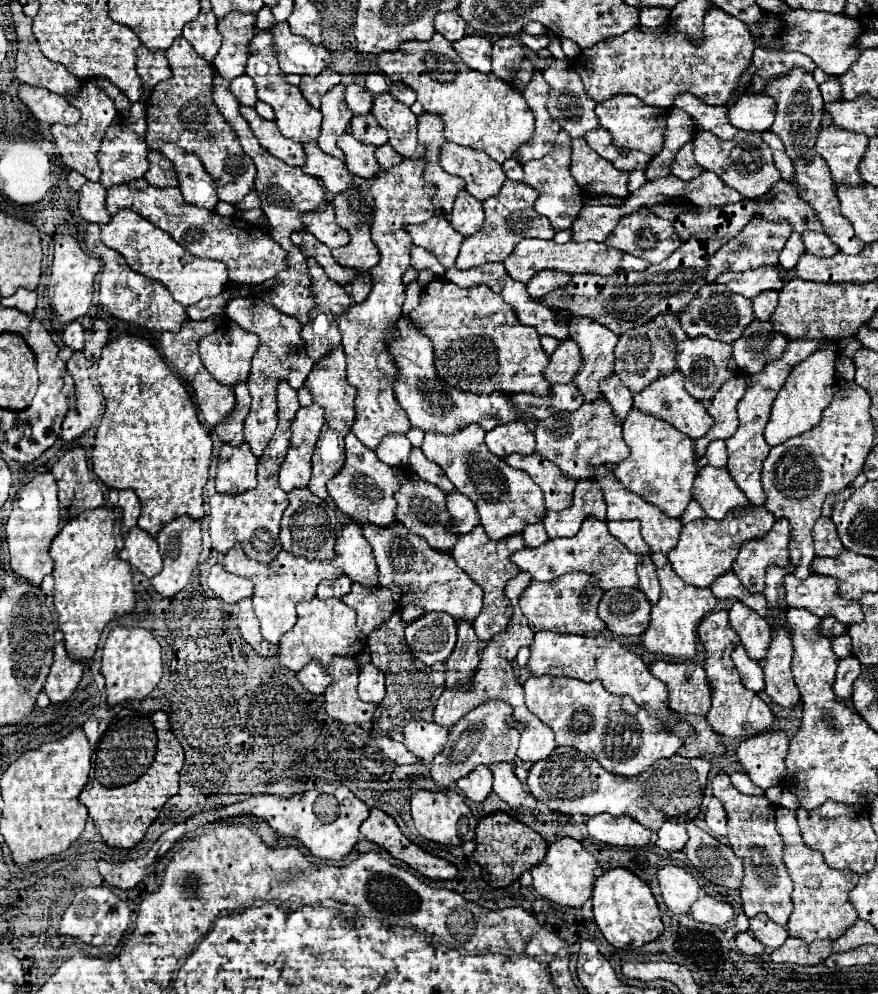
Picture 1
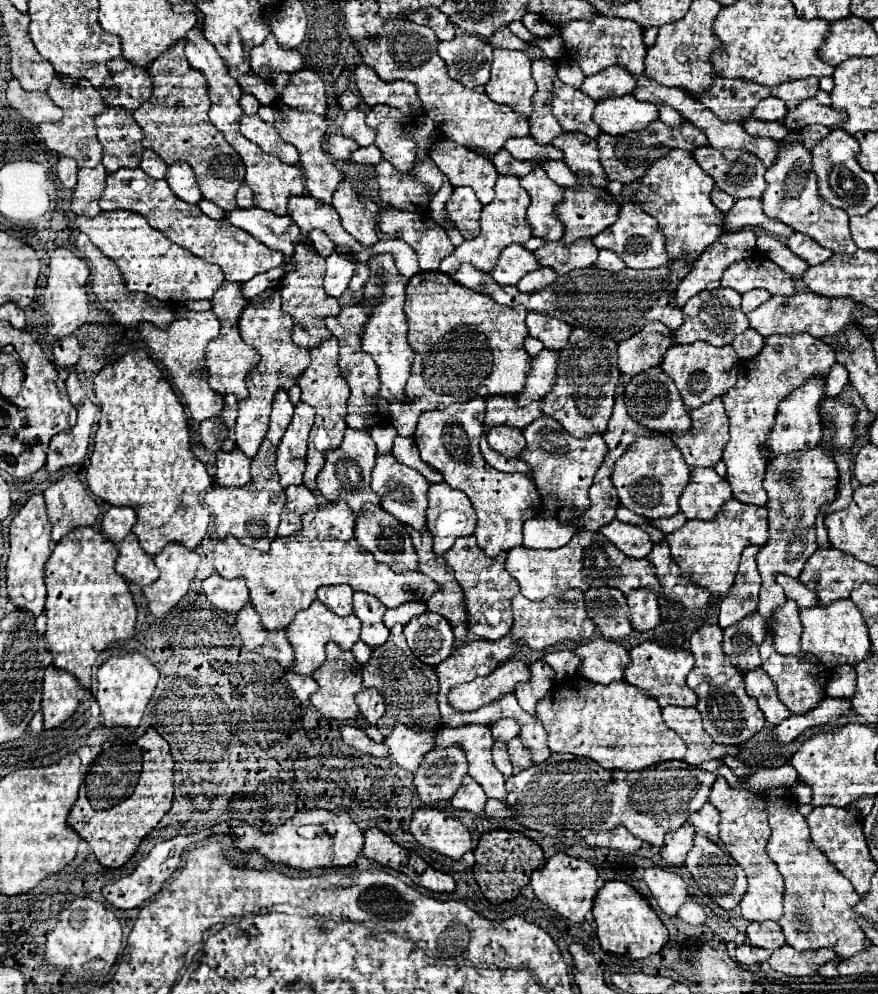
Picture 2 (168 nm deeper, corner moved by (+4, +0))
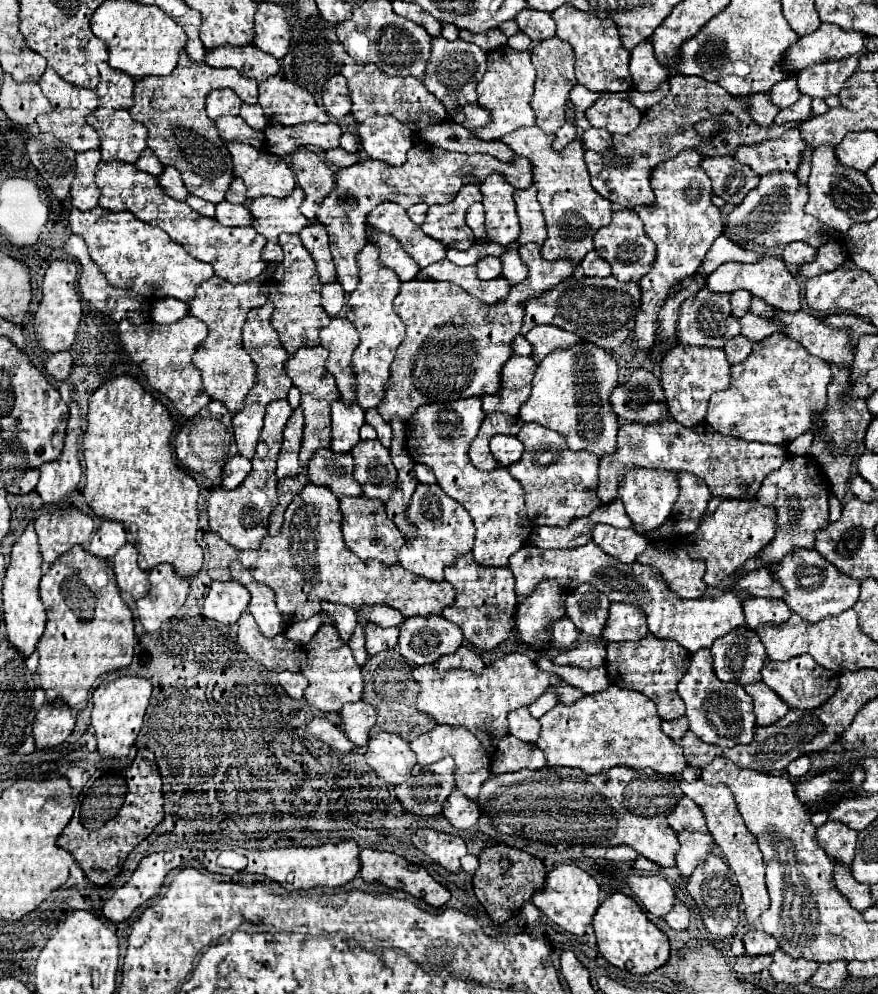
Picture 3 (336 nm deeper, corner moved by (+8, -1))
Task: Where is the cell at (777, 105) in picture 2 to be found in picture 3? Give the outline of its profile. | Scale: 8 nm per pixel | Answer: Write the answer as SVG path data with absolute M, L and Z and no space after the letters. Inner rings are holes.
M791 76L791 78L785 78L781 82L777 82L773 88L771 88L771 100L773 104L777 104L779 108L787 108L791 106L793 102L797 102L801 96L799 88L797 88L797 78Z

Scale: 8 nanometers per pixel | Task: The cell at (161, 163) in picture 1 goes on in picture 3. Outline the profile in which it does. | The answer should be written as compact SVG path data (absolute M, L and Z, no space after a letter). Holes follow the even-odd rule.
M145 148L143 152L141 152L141 156L139 156L139 160L135 162L135 166L139 168L139 170L143 170L143 172L147 172L147 174L153 174L153 176L159 176L161 172L163 172L163 164L159 162L159 158L155 156L155 152L151 150L151 148Z

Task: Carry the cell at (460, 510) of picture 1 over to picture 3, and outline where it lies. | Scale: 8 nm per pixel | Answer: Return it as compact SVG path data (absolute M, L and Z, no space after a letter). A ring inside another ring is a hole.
M417 484L411 502L405 508L405 516L415 526L415 534L405 536L405 544L401 546L397 558L399 564L409 572L433 582L441 582L443 570L447 566L453 566L459 556L469 554L473 550L475 526L469 512L465 512L461 504L449 498L439 484Z

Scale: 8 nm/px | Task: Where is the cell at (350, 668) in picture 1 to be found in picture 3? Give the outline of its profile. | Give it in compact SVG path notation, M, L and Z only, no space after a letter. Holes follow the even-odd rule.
M331 624L321 626L311 638L311 642L301 648L301 674L309 680L309 686L305 688L305 700L325 714L339 712L343 704L361 700L361 668L355 664L351 648L341 644L337 630Z

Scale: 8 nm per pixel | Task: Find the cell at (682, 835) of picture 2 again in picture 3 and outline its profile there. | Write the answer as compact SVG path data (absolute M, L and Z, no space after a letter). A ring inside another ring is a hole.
M679 832L679 852L677 852L677 868L685 874L691 876L697 864L705 862L707 856L715 848L715 840L709 832Z

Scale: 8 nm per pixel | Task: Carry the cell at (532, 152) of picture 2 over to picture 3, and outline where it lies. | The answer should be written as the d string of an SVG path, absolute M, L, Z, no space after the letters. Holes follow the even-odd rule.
M531 126L505 134L501 142L505 142L515 154L531 160L533 186L537 188L537 200L543 206L547 220L547 240L541 246L541 256L545 260L569 260L579 266L585 254L593 250L593 232L611 222L611 202L593 192L581 142L575 140L563 148L563 152L555 152L551 148L553 136L555 134L543 132L539 126Z

